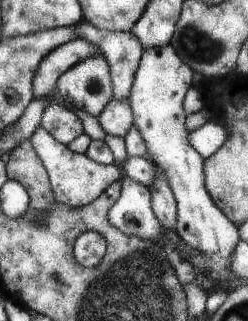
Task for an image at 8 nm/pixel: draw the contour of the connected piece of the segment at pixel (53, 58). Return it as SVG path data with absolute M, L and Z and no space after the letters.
M86 39L71 40L51 50L40 60L34 72L34 78L32 78L34 98L42 98L50 94L63 72L94 54L101 54L100 48Z

